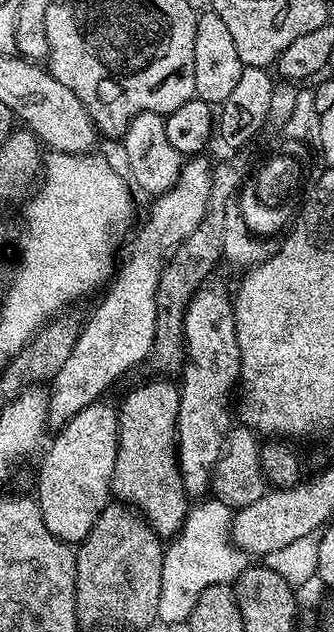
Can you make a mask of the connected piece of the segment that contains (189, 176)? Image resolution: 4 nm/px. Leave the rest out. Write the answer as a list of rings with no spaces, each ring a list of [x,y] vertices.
[[[208,155],[188,157],[181,165],[181,172],[177,175],[177,181],[172,188],[168,188],[162,196],[156,197],[149,208],[149,217],[145,220],[145,225],[137,232],[137,237],[129,244],[129,253],[125,256],[125,261],[120,261],[111,283],[108,285],[105,297],[101,300],[101,305],[93,312],[90,320],[86,319],[81,326],[81,333],[75,342],[75,350],[71,350],[71,358],[59,366],[59,370],[51,381],[51,391],[49,392],[49,423],[48,427],[59,430],[79,410],[83,410],[87,405],[93,404],[106,395],[105,391],[120,378],[124,372],[135,367],[136,364],[145,361],[150,357],[155,342],[155,294],[159,290],[159,280],[165,269],[165,263],[173,252],[185,241],[195,234],[199,222],[203,222],[207,202],[211,196],[211,160]]]

